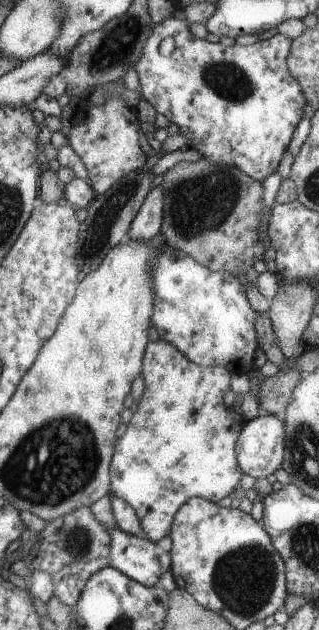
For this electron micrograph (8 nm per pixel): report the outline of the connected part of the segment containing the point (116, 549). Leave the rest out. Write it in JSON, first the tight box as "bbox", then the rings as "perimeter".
{"bbox":[107,527,163,585],"perimeter":[[[117,527],[107,530],[107,534],[109,537],[108,565],[139,584],[156,585],[163,570],[158,566],[154,543],[145,537],[123,532]]]}

